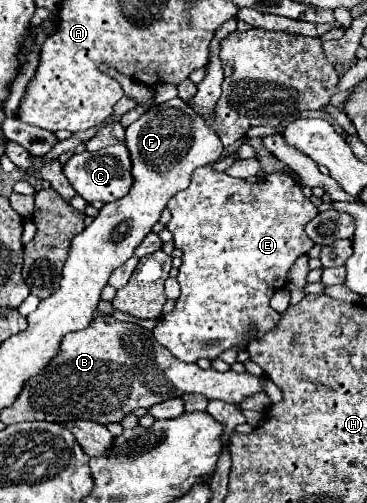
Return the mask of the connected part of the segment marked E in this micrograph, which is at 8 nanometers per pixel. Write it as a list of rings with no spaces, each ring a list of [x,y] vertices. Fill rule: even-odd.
[[[213,166],[197,168],[191,176],[191,184],[177,192],[167,208],[171,212],[167,230],[173,234],[175,248],[183,250],[183,264],[177,274],[181,296],[177,298],[175,310],[157,320],[153,328],[155,340],[183,362],[197,362],[199,358],[215,360],[229,348],[245,350],[243,340],[263,336],[281,320],[281,314],[269,306],[269,300],[287,284],[291,264],[315,246],[305,234],[305,224],[313,220],[317,208],[305,198],[301,186],[289,174],[265,174],[261,182],[249,184],[225,172],[217,172]],[[207,340],[217,340],[217,346],[205,346]]]

